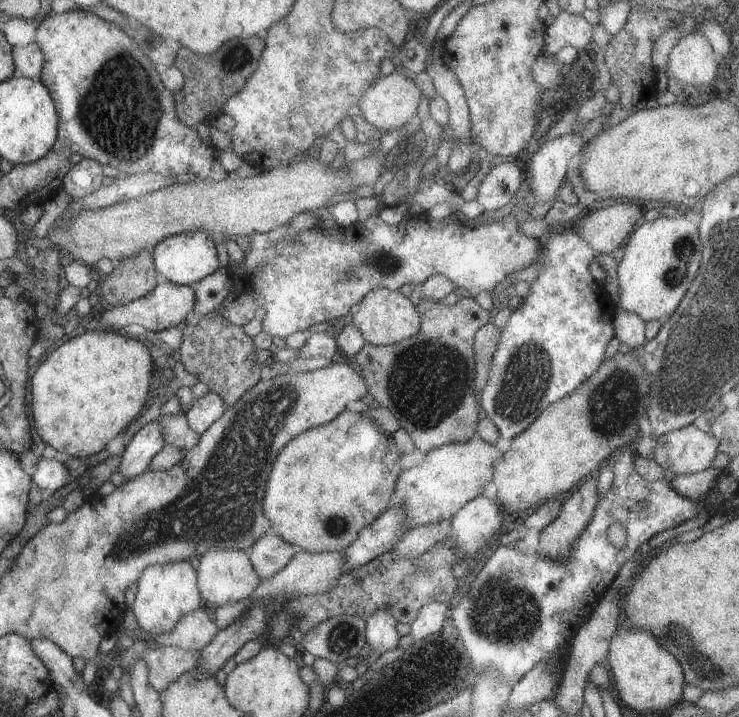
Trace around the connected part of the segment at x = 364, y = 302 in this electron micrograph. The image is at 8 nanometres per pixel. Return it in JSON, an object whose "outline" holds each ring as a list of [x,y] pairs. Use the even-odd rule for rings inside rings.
{"outline":[[[375,288],[362,297],[351,318],[363,340],[373,346],[392,345],[419,332],[420,316],[408,297],[387,288]]]}

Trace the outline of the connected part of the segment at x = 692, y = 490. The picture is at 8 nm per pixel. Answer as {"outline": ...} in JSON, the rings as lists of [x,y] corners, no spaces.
{"outline":[[[709,467],[688,475],[674,475],[669,484],[677,494],[699,502],[717,484],[717,478],[721,472],[723,472],[721,468]]]}

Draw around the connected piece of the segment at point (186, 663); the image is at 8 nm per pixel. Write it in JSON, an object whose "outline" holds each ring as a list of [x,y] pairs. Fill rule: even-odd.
{"outline":[[[144,644],[135,646],[140,658],[147,664],[147,680],[149,684],[161,692],[165,690],[175,678],[197,666],[199,651],[189,651],[171,645],[161,645],[151,649]]]}

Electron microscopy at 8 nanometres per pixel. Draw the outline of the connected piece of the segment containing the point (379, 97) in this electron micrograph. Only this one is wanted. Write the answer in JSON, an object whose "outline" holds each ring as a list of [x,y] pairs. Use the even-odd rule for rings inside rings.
{"outline":[[[393,71],[387,76],[381,76],[365,90],[359,100],[360,114],[365,122],[369,122],[373,128],[377,128],[379,131],[399,130],[413,116],[416,116],[420,96],[419,88],[409,76]]]}

